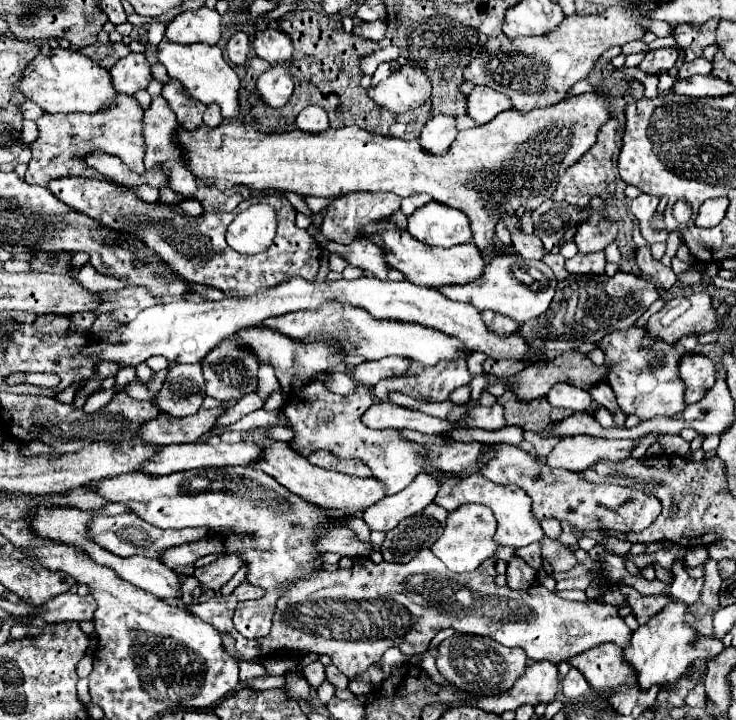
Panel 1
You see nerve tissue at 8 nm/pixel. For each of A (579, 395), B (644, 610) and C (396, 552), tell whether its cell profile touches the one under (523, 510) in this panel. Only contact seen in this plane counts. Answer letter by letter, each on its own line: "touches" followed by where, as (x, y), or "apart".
A: apart
B: apart
C: touches (442, 507)

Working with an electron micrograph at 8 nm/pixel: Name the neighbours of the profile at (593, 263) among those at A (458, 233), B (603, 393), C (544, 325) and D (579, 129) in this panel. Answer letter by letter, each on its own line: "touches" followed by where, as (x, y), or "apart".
A: apart
B: apart
C: touches (586, 274)
D: apart

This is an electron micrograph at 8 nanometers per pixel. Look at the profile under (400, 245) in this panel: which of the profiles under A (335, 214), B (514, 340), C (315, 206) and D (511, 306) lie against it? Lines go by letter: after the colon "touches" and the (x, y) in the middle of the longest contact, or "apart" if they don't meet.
A: touches (372, 223)
B: touches (421, 285)
C: apart
D: touches (464, 283)

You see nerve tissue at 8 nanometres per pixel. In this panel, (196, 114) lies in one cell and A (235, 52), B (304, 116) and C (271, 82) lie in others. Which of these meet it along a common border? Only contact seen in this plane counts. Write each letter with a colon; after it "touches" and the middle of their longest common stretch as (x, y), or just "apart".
A: apart
B: apart
C: apart

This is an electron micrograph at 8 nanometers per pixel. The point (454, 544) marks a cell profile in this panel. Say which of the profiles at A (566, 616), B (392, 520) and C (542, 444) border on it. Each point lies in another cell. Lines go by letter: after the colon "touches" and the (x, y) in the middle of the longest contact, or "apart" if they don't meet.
A: touches (451, 569)
B: apart
C: apart

